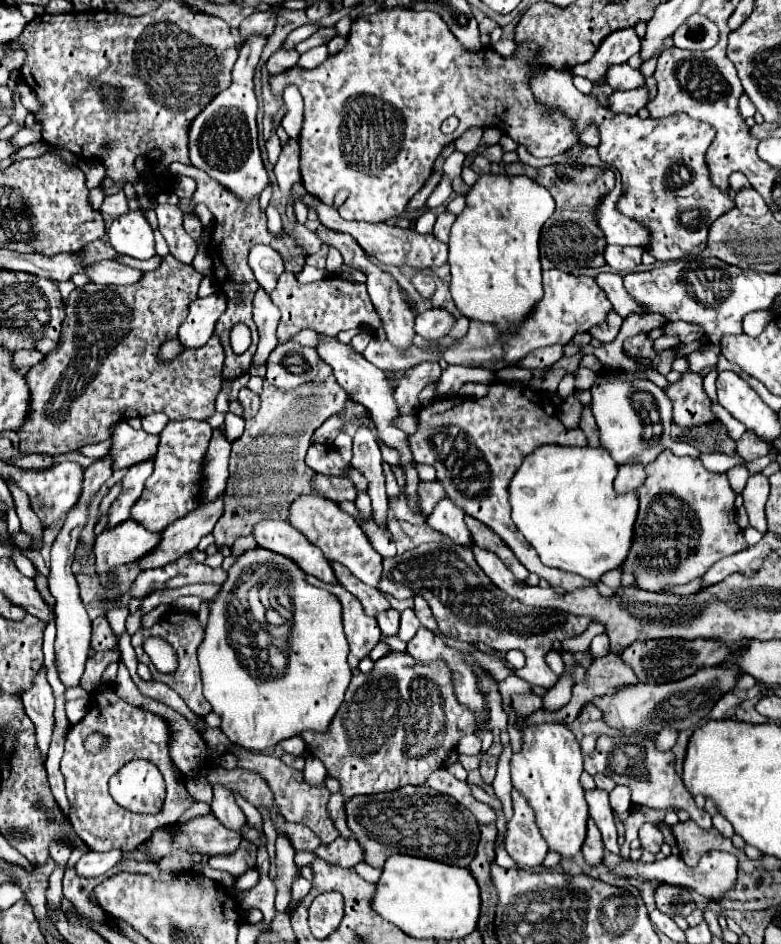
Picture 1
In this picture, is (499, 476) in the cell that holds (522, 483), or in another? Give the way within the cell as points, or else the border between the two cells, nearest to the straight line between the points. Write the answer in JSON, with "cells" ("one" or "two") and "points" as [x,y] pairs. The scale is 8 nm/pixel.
{"cells":"two","points":[[540,448],[537,448],[532,455],[527,456],[523,460],[521,467],[515,472],[515,476],[511,480],[509,494],[514,522]]}

